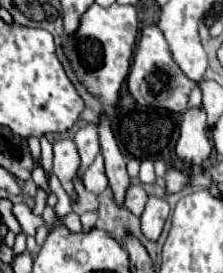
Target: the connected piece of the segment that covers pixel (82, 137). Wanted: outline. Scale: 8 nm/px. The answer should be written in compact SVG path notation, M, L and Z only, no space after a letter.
M80 127L76 137L74 137L78 151L80 151L80 159L82 159L82 167L78 177L82 177L82 171L96 159L96 155L100 153L100 143L98 143L98 129L96 127Z

